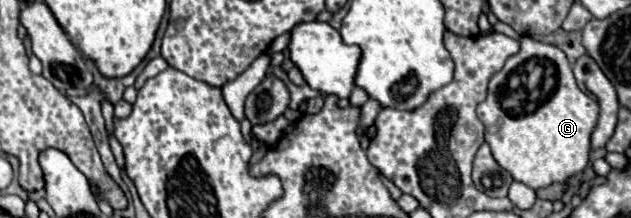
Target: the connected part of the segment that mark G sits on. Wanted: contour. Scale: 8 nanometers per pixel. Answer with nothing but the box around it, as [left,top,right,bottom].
[477,36,597,190]

